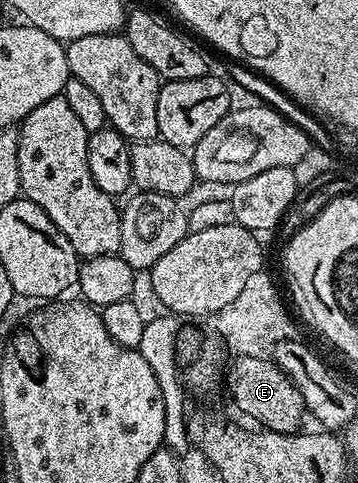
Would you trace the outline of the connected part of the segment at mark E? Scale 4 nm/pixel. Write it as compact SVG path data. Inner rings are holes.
M256 356L235 357L230 371L224 374L224 386L230 389L230 398L234 406L242 414L247 414L263 430L296 434L303 429L302 417L308 411L300 396L300 388L294 381L274 363L273 357L257 358Z

